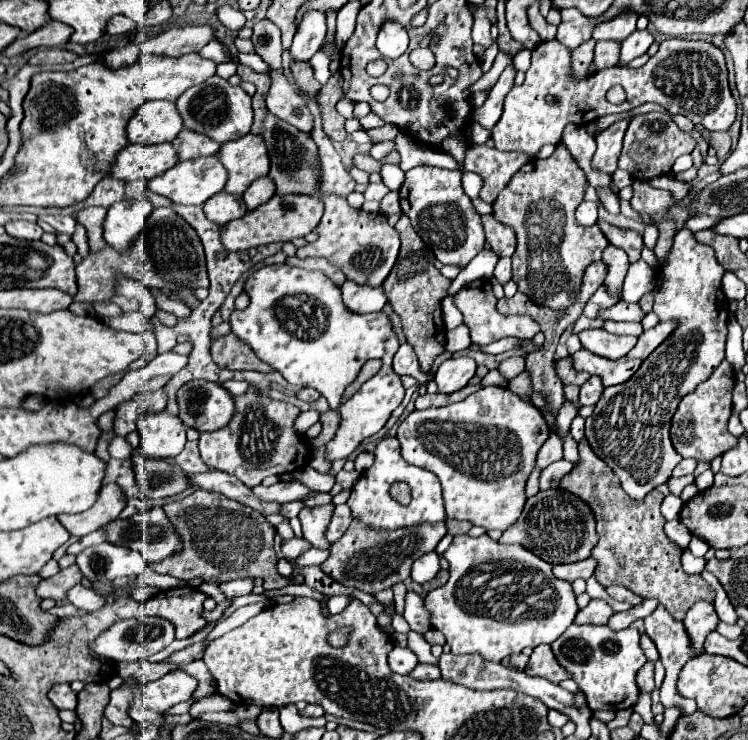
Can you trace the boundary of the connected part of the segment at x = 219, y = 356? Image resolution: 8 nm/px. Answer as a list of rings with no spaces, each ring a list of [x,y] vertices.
[[[229,332],[227,336],[219,336],[211,342],[211,356],[217,366],[229,370],[257,370],[257,372],[273,370],[253,354],[249,344],[237,340],[233,332]]]

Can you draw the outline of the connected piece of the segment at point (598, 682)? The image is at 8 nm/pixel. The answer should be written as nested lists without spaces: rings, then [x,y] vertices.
[[[571,624],[565,634],[561,638],[557,638],[553,642],[553,652],[559,660],[561,666],[567,668],[567,672],[573,674],[573,680],[579,684],[581,692],[587,698],[587,706],[595,710],[623,710],[623,708],[631,708],[637,698],[639,698],[639,688],[635,684],[635,674],[637,670],[647,662],[643,650],[641,650],[641,634],[635,628],[625,628],[625,630],[611,630],[609,626],[591,626],[591,624]]]

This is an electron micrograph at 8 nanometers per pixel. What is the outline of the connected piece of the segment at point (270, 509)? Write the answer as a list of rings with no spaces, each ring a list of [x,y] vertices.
[[[211,470],[205,474],[191,474],[189,476],[193,480],[195,488],[205,488],[211,492],[221,492],[231,500],[237,500],[261,514],[277,514],[279,512],[279,504],[277,502],[265,502],[259,500],[251,488],[247,488],[245,484],[241,484],[239,478],[235,478],[233,474],[227,472],[219,472],[219,470]]]

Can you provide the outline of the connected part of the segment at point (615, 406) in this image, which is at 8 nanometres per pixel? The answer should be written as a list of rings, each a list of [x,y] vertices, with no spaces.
[[[681,228],[667,256],[667,264],[661,268],[661,274],[657,276],[657,286],[653,288],[653,294],[655,294],[653,312],[657,312],[659,318],[681,318],[681,324],[677,326],[677,332],[673,332],[673,336],[665,340],[665,344],[657,346],[655,352],[645,358],[643,366],[635,372],[633,380],[605,388],[593,414],[585,420],[585,436],[593,452],[619,476],[623,490],[635,500],[641,500],[647,492],[665,484],[671,478],[673,468],[681,462],[681,456],[673,452],[673,446],[669,440],[671,416],[677,410],[677,404],[681,402],[681,398],[693,392],[697,384],[705,382],[705,378],[725,358],[729,306],[721,290],[723,274],[725,274],[725,268],[717,262],[713,248],[707,244],[699,244],[689,228]]]

